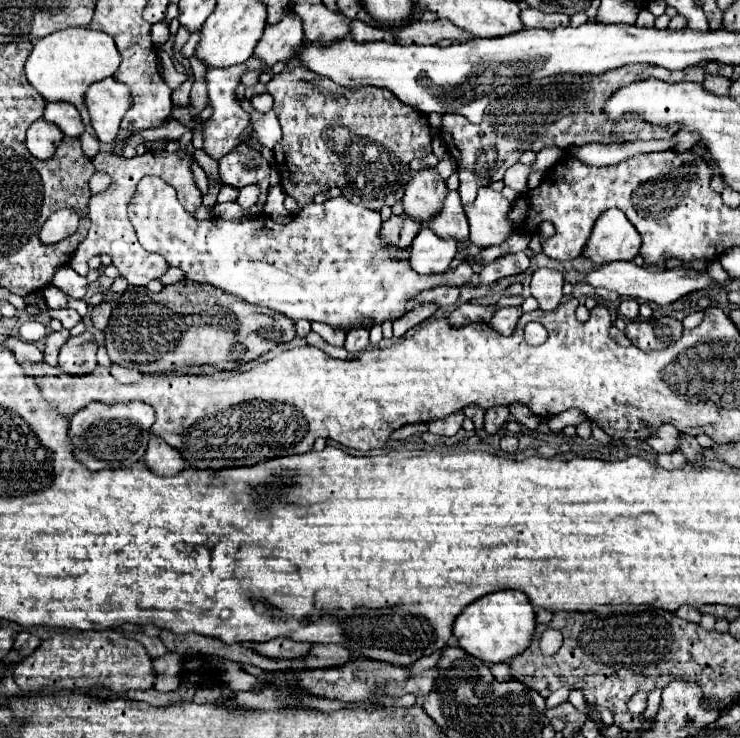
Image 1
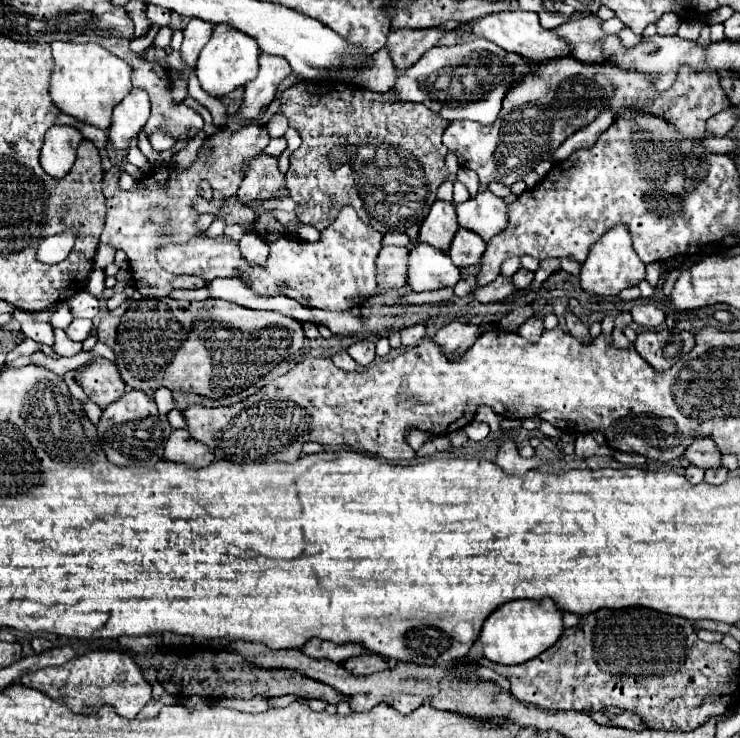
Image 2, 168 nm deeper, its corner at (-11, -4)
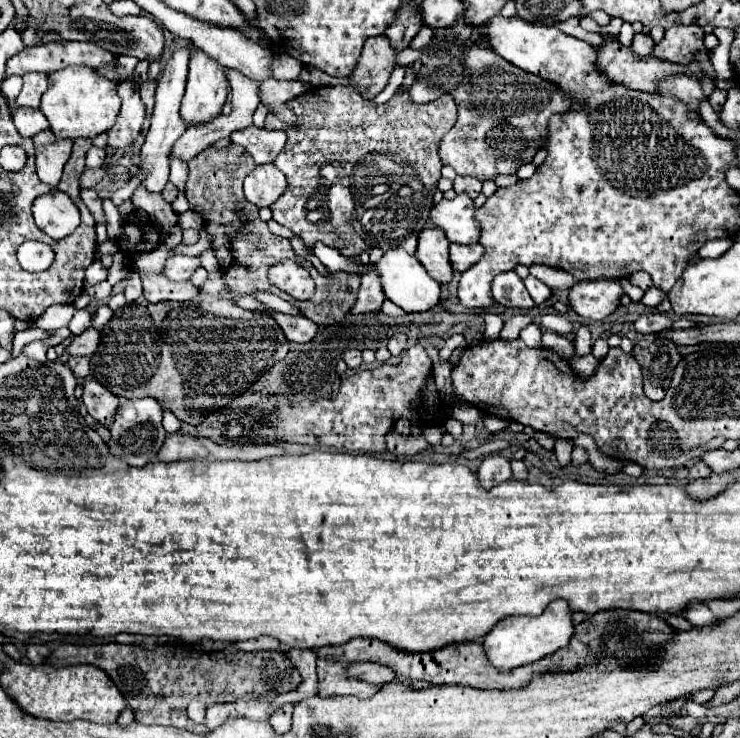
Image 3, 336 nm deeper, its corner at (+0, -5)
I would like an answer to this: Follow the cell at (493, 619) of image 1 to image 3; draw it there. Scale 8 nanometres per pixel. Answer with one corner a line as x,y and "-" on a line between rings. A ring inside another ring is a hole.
557,599
549,603
549,607
539,617
507,617
505,621
499,621
487,635
485,635
485,653
489,661
493,661
499,669
511,669
521,667
525,663
539,661
547,655
553,655
557,649
563,649
569,645
571,637
575,633
575,625
571,619
571,609
565,599

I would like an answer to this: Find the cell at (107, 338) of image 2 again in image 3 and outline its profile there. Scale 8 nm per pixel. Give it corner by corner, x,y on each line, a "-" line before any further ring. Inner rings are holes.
89,329
89,331
81,333
81,337
73,337
73,341
71,341
67,351
73,357
91,357
95,353
97,345
99,345
99,331

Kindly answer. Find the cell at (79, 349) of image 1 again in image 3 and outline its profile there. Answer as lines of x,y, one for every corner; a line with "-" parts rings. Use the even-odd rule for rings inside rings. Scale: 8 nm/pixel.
87,377
83,385
83,403
87,405
89,415
105,427
113,423
113,417
119,409
119,399
91,377

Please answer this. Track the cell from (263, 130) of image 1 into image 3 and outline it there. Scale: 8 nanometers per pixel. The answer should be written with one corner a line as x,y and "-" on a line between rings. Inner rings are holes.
249,125
249,129
241,129
237,133
231,133
231,141
237,145
243,145
257,165
261,163
273,163
275,157
281,153
287,135
285,131
267,131
259,129
255,125

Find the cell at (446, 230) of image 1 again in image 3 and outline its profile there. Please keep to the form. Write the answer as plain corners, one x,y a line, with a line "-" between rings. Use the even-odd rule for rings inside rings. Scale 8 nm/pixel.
451,243
451,265
455,271
463,273
467,271
473,263
477,263
483,255
483,245
475,243
475,245
457,245
457,243

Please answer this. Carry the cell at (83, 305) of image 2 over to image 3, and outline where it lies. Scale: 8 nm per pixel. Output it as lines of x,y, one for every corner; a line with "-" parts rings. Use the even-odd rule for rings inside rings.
75,309
75,315
73,315
71,323
69,323
71,335
81,335
91,327
93,327
93,315
87,309

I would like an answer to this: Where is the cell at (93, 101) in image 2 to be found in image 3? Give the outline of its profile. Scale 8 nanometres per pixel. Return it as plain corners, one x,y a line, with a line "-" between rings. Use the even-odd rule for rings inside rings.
69,65
61,71
49,75
49,89
41,97
41,113
49,121
49,129
57,139
77,139
77,137
97,137
99,133
109,131
115,125
121,97
117,95
117,85
101,75
97,75
91,67
85,65

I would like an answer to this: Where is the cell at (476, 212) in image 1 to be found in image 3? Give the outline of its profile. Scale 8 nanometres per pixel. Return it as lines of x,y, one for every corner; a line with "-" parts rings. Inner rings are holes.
465,193
457,195
455,199
441,199
435,203
427,225
443,229
451,243
471,245
479,241
479,225
475,221
473,199

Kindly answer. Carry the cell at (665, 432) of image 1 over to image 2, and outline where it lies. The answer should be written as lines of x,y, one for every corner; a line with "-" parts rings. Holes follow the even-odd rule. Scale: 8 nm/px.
694,438
694,442
686,448
684,452
684,460
688,460
690,464
698,466
698,468
716,468
720,466
720,450
716,448
716,444
708,438

